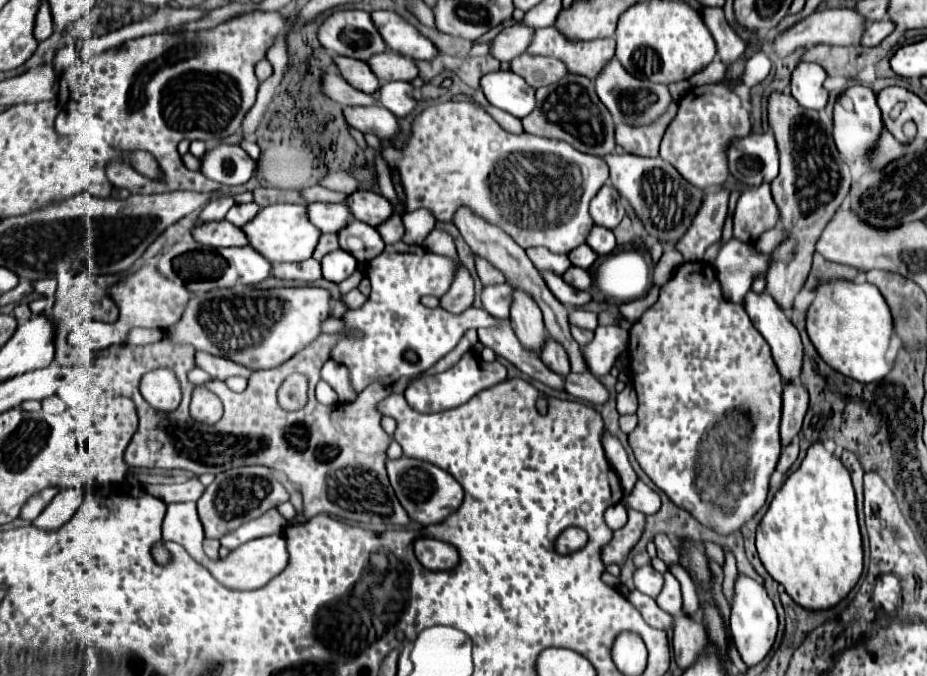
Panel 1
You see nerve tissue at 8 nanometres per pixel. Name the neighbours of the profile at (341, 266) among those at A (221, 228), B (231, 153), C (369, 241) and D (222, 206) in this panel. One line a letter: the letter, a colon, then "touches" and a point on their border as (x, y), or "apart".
A: apart
B: apart
C: touches (351, 254)
D: apart

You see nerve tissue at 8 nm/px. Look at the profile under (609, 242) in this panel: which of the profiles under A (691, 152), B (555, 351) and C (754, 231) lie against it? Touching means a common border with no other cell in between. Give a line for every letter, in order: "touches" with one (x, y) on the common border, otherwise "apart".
A: apart
B: apart
C: apart

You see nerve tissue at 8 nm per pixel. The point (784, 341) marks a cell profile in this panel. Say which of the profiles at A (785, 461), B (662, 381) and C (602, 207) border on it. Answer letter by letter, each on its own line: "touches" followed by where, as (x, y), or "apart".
A: apart
B: touches (765, 340)
C: apart

